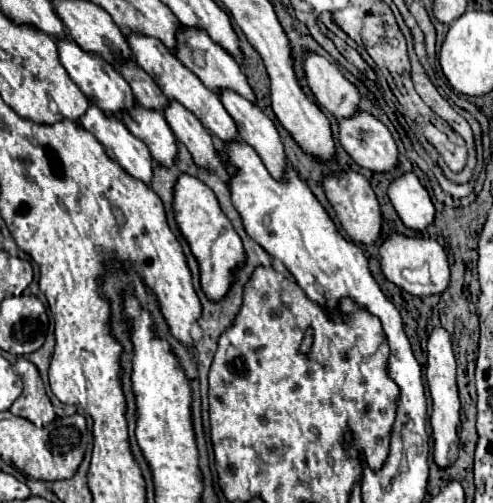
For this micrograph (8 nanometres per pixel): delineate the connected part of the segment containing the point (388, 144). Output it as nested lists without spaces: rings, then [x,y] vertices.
[[[365,111],[339,121],[339,141],[359,167],[373,173],[387,173],[399,165],[399,149],[393,135]]]

